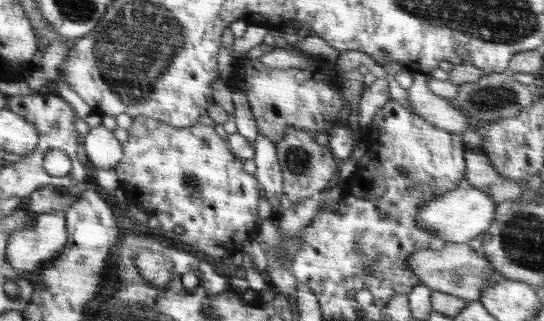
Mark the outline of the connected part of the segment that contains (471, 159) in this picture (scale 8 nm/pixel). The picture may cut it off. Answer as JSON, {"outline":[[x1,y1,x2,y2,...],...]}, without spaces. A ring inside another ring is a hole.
{"outline":[[466,149,464,154,464,169,466,169,466,181,470,186,480,189,494,201,494,205,498,205,506,200,518,200,522,194,521,188,516,181,506,179,504,175,500,175,494,165,490,163,488,155,478,150]]}

